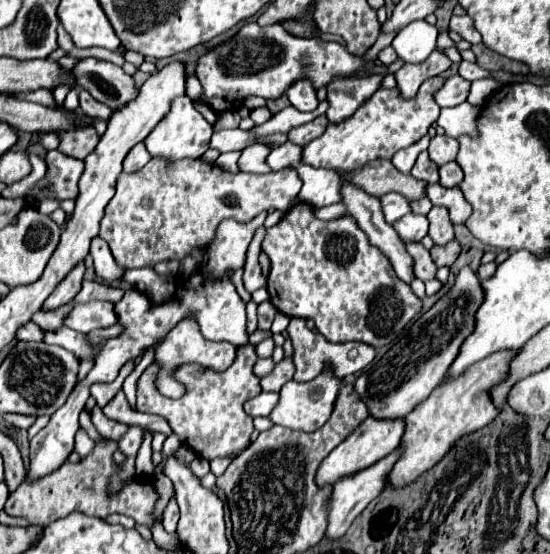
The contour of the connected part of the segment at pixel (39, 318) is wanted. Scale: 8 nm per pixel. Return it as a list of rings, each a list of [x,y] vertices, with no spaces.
[[[69,303],[69,305],[63,305],[63,307],[59,307],[59,309],[53,309],[53,311],[43,311],[43,309],[39,309],[39,311],[33,315],[31,321],[33,321],[35,325],[41,325],[41,329],[57,329],[57,327],[63,325],[65,313],[69,313],[71,307],[73,307],[73,305]]]

